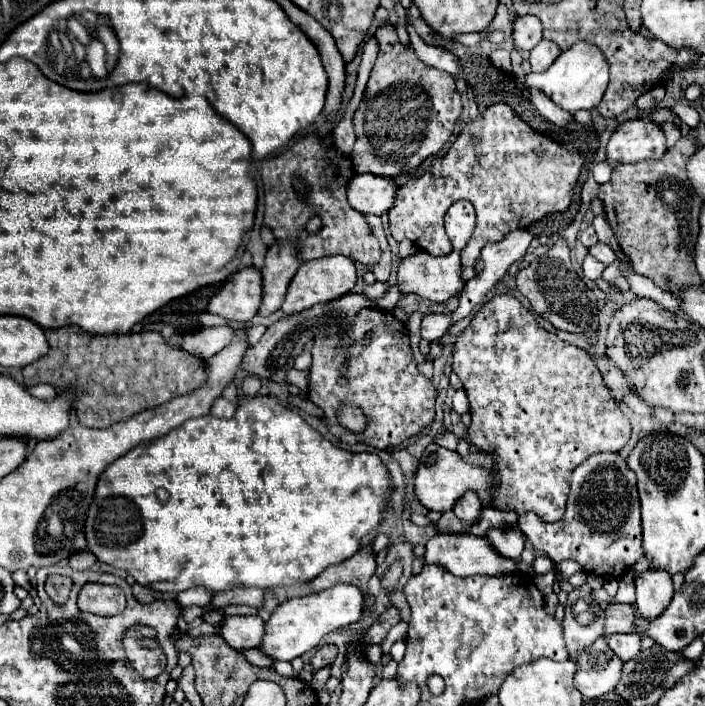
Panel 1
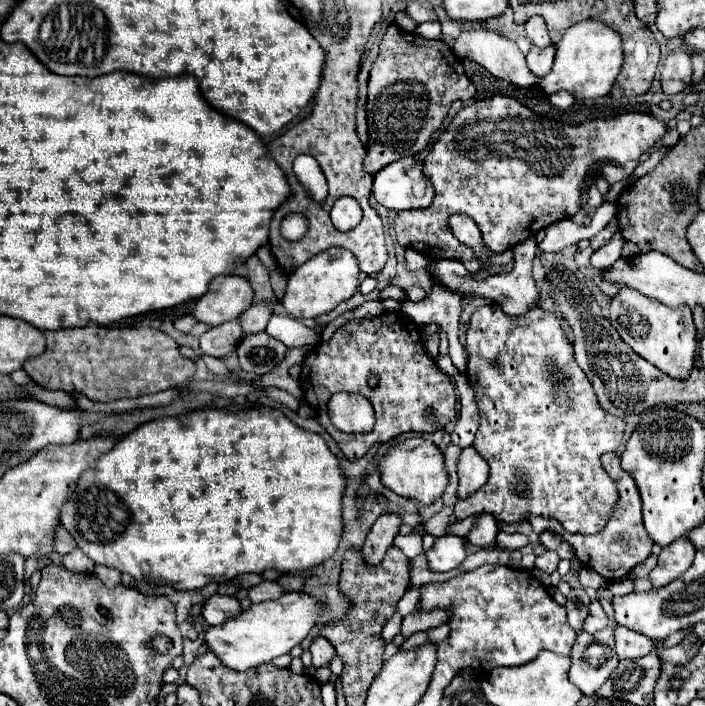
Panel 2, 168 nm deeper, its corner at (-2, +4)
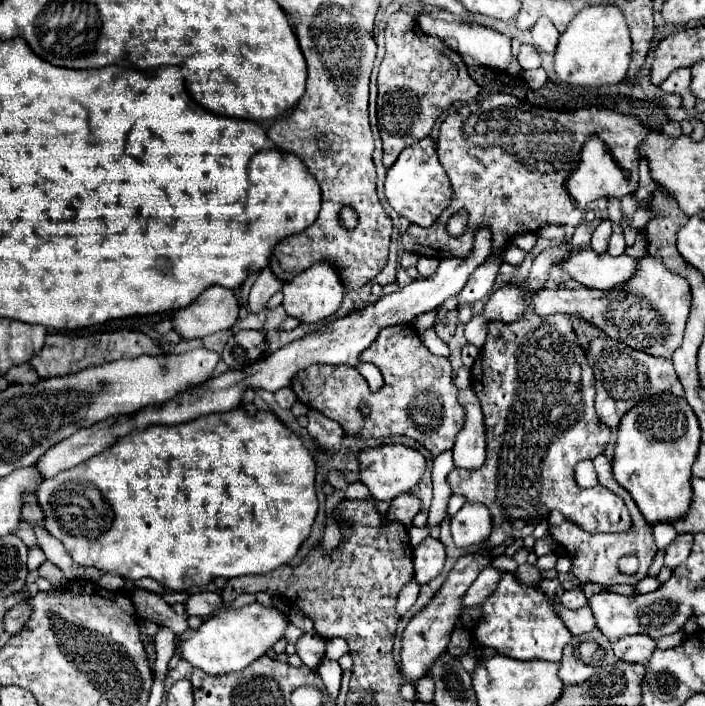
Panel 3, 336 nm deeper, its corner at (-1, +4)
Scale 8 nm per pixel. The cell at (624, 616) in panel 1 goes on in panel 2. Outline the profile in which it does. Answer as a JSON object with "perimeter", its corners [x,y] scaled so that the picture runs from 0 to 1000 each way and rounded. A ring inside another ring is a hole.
{"perimeter":[[[840,850],[840,856],[837,856],[837,870],[834,870],[831,881],[828,881],[828,895],[843,898],[843,895],[848,895],[848,892],[854,892],[854,890],[860,890],[860,887],[862,887],[862,873],[860,873],[854,856],[851,856],[848,850]]]}

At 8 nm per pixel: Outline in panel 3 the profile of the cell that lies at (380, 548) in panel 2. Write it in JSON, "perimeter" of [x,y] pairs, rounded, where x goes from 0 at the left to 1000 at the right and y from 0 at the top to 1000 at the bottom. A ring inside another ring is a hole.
{"perimeter":[[[574,697],[572,703],[563,703],[560,708],[557,708],[557,714],[555,714],[555,720],[552,720],[552,731],[555,734],[563,734],[569,742],[574,742],[574,745],[583,745],[583,739],[586,739],[586,734],[597,725],[597,720],[600,720],[600,714],[597,714],[597,708],[589,703],[589,700],[583,700],[583,697]]]}

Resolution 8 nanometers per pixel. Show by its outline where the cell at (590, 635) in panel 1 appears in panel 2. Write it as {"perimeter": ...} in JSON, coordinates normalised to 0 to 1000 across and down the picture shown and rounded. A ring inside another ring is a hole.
{"perimeter":[[[811,836],[806,841],[806,853],[803,853],[803,864],[806,864],[806,884],[811,887],[814,895],[826,895],[826,884],[834,873],[834,858],[837,858],[837,847],[831,844],[831,839],[823,836]]]}

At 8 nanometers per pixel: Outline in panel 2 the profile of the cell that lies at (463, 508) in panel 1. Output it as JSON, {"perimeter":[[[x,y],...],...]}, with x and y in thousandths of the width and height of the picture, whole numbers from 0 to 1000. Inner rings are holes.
{"perimeter":[[[670,632],[658,635],[652,640],[650,677],[652,677],[652,683],[650,683],[650,703],[652,705],[670,703],[692,680],[692,657]]]}

